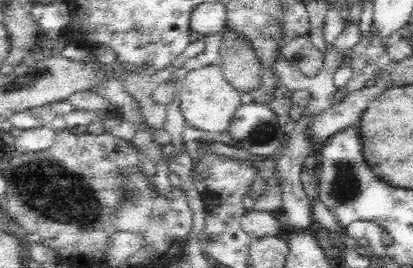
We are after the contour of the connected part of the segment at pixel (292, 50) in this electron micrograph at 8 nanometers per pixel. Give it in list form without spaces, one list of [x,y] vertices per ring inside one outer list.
[[[308,33],[291,39],[291,43],[287,43],[279,52],[291,65],[297,66],[306,78],[317,77],[323,65],[324,53],[313,46]]]

